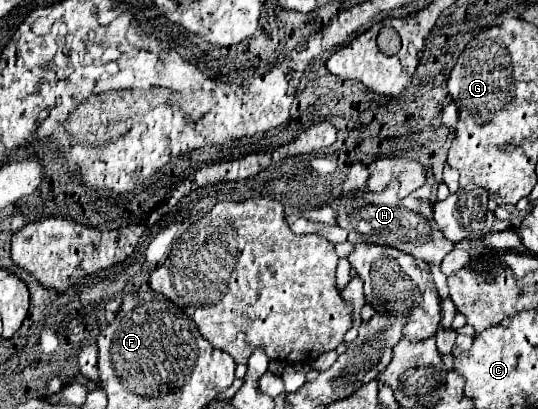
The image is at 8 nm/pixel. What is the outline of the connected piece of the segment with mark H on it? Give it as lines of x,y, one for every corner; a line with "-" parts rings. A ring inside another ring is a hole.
392,180
380,194
368,192
368,188
364,188
360,192
348,192
348,196
338,194
338,202
340,206
336,210
336,224
348,232
350,244
374,242
382,246
394,246
428,264
440,264
444,256
454,248
454,242
446,240
444,234
434,228
436,222
432,218
430,184
422,186
406,198
400,198
398,184

